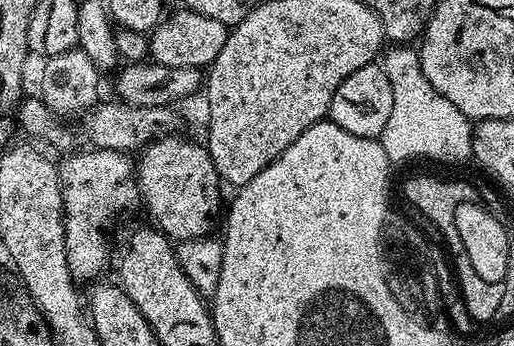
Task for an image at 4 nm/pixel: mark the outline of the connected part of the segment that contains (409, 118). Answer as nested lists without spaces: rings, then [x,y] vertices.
[[[393,44],[384,51],[383,65],[387,80],[391,80],[393,99],[391,116],[379,141],[387,152],[390,163],[405,162],[408,158],[434,158],[437,162],[461,162],[465,157],[468,159],[473,152],[473,126],[470,119],[465,118],[463,112],[459,112],[459,108],[455,108],[451,100],[447,100],[447,96],[440,94],[427,80],[427,76],[423,76],[420,53],[412,45]]]

